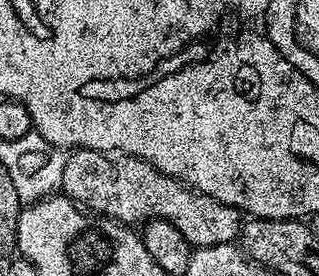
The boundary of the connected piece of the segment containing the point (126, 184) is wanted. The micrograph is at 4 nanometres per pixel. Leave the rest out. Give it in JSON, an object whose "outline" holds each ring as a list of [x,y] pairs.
{"outline":[[[103,150],[71,151],[62,172],[62,190],[81,207],[116,222],[143,224],[153,218],[172,222],[193,248],[227,246],[240,237],[241,211],[230,204],[222,204],[222,200],[200,194],[177,178],[155,170],[146,160],[129,154]]]}

